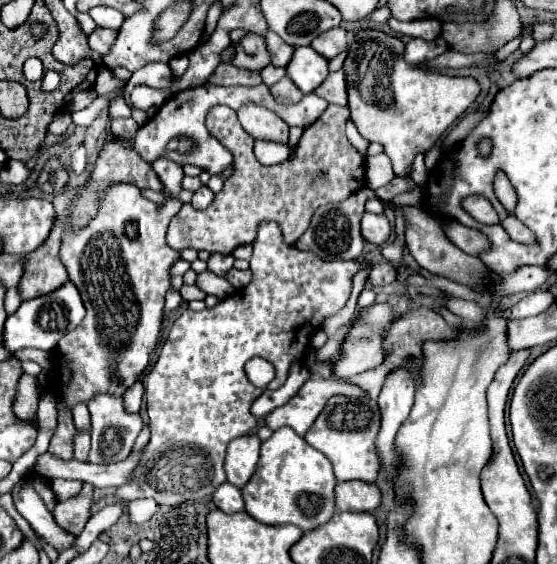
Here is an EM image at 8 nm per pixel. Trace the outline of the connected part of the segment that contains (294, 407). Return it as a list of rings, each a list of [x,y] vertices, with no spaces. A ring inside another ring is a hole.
[[[311,377],[297,391],[297,395],[293,395],[289,399],[289,403],[273,409],[265,417],[265,425],[271,431],[287,425],[287,427],[291,427],[295,433],[299,433],[303,437],[307,433],[307,429],[313,425],[313,421],[317,419],[317,415],[327,405],[329,397],[333,397],[337,393],[343,393],[343,395],[349,395],[349,397],[353,395],[353,398],[366,395],[366,392],[361,387],[345,383],[345,381]]]

